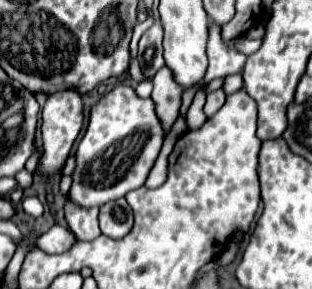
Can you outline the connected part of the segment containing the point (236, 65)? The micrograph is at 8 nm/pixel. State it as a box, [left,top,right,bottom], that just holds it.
[183,24,247,104]

